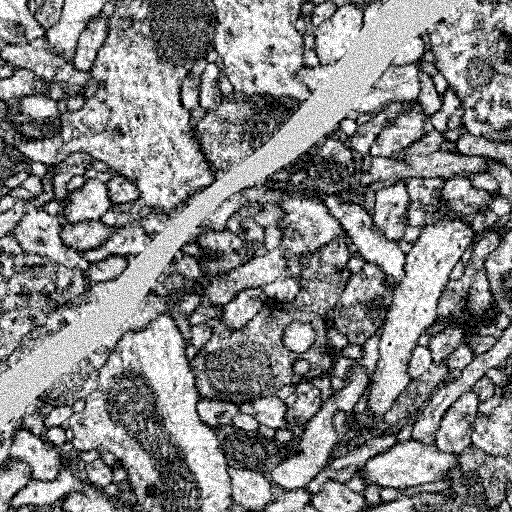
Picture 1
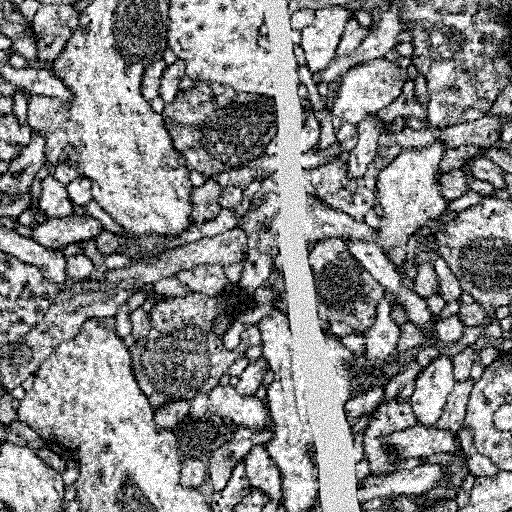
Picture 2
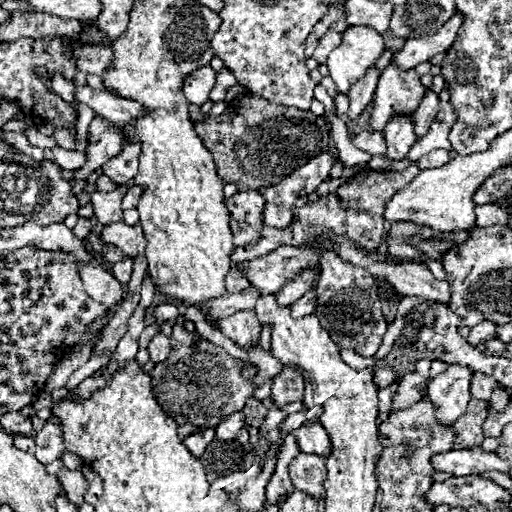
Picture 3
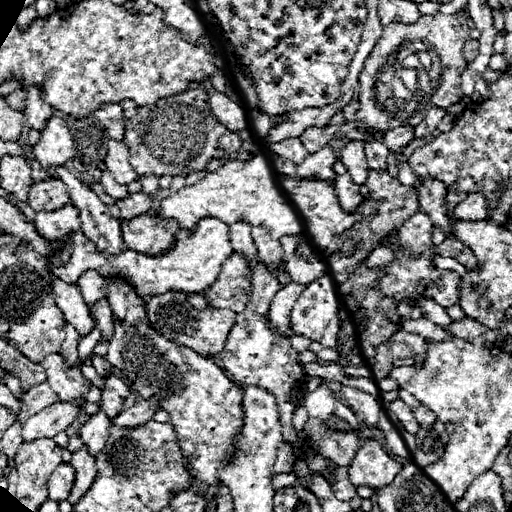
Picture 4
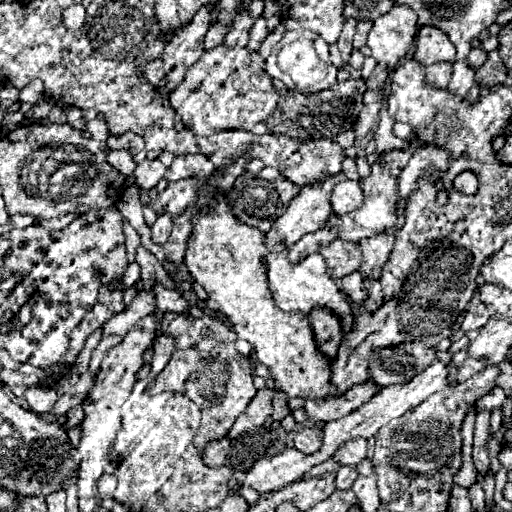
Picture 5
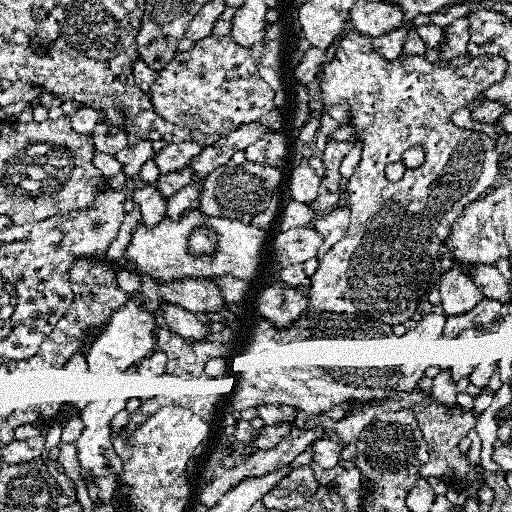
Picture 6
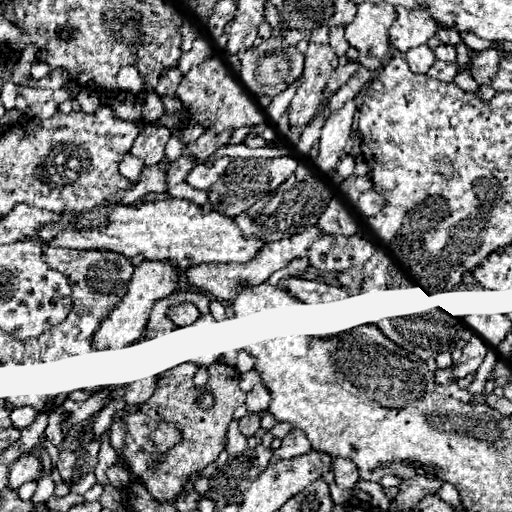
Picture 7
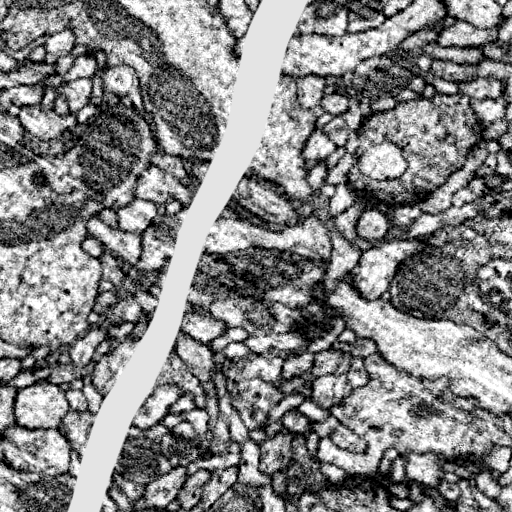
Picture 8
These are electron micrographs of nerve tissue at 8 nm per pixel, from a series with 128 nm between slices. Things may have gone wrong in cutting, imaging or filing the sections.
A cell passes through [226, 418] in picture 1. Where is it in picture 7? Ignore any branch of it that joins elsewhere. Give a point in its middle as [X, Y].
[186, 503]

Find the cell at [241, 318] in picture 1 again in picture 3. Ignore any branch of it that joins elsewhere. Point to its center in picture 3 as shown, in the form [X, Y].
[236, 281]

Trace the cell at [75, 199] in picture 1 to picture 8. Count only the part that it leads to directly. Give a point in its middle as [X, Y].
[325, 389]

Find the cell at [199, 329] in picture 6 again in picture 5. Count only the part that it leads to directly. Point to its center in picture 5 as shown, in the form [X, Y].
[168, 300]

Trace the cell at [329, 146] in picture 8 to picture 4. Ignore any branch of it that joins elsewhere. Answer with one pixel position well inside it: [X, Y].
[116, 160]

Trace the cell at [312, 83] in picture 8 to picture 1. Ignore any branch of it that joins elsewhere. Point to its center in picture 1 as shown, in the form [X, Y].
[336, 502]

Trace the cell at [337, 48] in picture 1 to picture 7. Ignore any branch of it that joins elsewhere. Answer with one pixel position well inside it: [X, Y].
[370, 34]

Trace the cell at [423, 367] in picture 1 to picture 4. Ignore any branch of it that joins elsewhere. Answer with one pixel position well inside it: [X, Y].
[93, 288]

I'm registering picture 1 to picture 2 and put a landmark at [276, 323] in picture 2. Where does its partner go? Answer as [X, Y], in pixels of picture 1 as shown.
[339, 343]

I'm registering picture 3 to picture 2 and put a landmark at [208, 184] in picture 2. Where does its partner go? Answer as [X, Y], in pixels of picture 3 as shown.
[239, 204]

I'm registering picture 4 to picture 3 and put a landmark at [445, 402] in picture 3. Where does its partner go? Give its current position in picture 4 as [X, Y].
[49, 348]

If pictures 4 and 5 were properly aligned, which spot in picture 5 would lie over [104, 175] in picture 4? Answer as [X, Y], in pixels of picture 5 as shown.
[274, 419]

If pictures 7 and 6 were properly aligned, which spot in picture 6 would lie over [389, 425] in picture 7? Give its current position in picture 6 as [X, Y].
[367, 408]

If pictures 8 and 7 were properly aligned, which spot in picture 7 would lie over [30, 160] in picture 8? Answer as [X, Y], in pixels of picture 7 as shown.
[483, 255]

